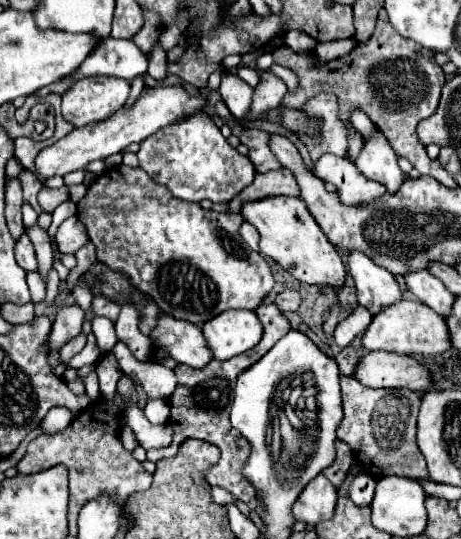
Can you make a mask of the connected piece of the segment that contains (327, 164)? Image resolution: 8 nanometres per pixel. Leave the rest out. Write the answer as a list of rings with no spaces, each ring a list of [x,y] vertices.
[[[332,153],[322,155],[312,163],[312,173],[336,187],[336,193],[342,203],[356,205],[356,203],[370,203],[386,193],[386,187],[378,181],[364,179],[364,175],[354,167],[352,161],[346,157],[336,157]]]

